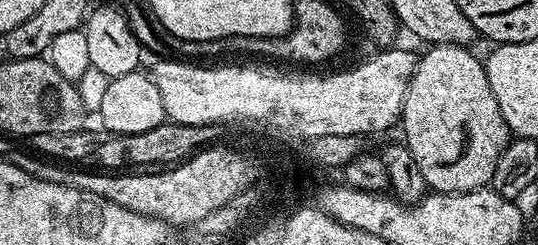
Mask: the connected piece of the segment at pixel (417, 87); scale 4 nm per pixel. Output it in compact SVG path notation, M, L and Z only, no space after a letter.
M454 43L430 46L418 58L401 106L399 128L405 134L403 143L419 165L427 187L437 193L477 191L481 187L489 187L503 149L511 142L511 132L499 111L499 101L495 101L495 93L491 93L491 81L487 81L484 62L471 52L469 47Z

